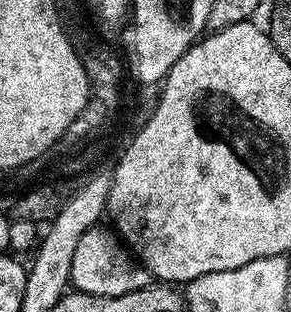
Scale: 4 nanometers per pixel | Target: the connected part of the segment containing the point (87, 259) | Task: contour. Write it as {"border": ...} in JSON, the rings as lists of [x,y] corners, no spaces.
{"border":[[[98,224],[83,232],[71,260],[69,281],[72,289],[95,296],[123,296],[123,292],[135,292],[135,288],[151,285],[155,281],[153,273],[137,261],[112,229],[104,230],[103,227]]]}

